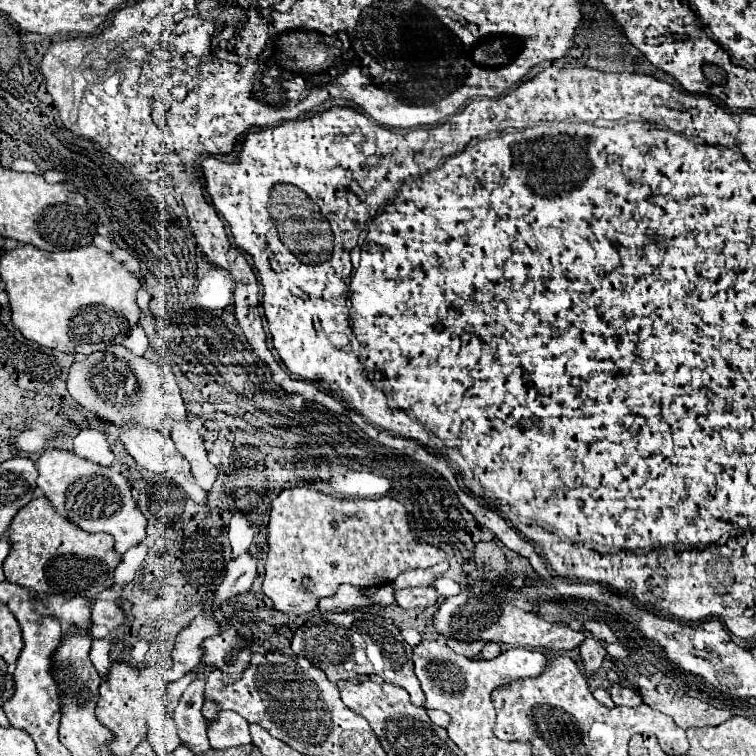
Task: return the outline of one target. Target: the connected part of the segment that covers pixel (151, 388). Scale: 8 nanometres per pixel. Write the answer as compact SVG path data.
M108 346L102 352L90 354L84 362L74 362L68 376L68 392L88 412L116 426L136 422L148 430L162 432L172 422L188 422L188 412L170 366L156 366L124 346Z

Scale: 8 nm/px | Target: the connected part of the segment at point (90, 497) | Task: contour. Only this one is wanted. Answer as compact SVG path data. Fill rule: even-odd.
M48 448L36 462L38 486L44 490L46 498L52 502L58 514L74 522L86 532L106 532L116 540L116 552L122 556L130 546L146 538L146 518L136 508L132 498L132 486L128 478L112 468L98 466L68 450Z

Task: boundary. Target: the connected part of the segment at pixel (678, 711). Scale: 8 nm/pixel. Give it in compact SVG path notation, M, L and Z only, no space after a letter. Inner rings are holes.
M638 688L638 694L642 696L642 702L648 704L654 710L664 712L670 716L676 724L682 728L694 728L694 726L718 726L720 722L726 722L728 718L734 718L734 712L714 708L706 702L700 702L690 696L660 692L660 690L642 690Z

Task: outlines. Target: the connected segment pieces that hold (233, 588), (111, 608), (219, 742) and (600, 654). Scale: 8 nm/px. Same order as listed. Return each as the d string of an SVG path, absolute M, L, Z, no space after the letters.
M240 554L228 562L228 570L224 576L224 582L218 586L214 608L218 608L228 598L248 592L252 582L256 578L256 560L250 554Z
M96 600L92 606L92 622L102 624L108 630L114 630L124 620L124 612L112 600Z
M222 710L218 720L208 726L208 738L210 746L215 749L246 746L252 742L248 722L240 714L226 710Z
M588 634L586 640L580 644L580 656L584 662L584 670L588 674L594 674L606 658L606 648L602 646L602 642L598 642L594 636Z

